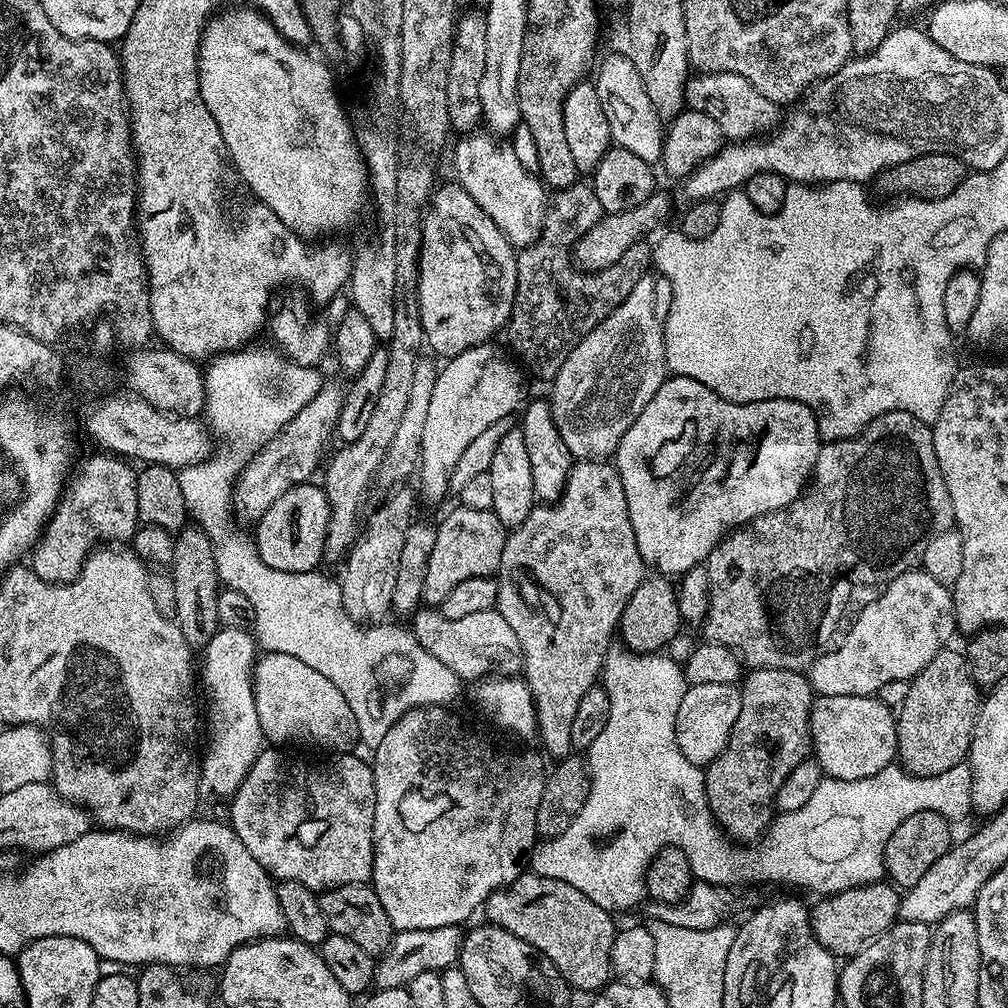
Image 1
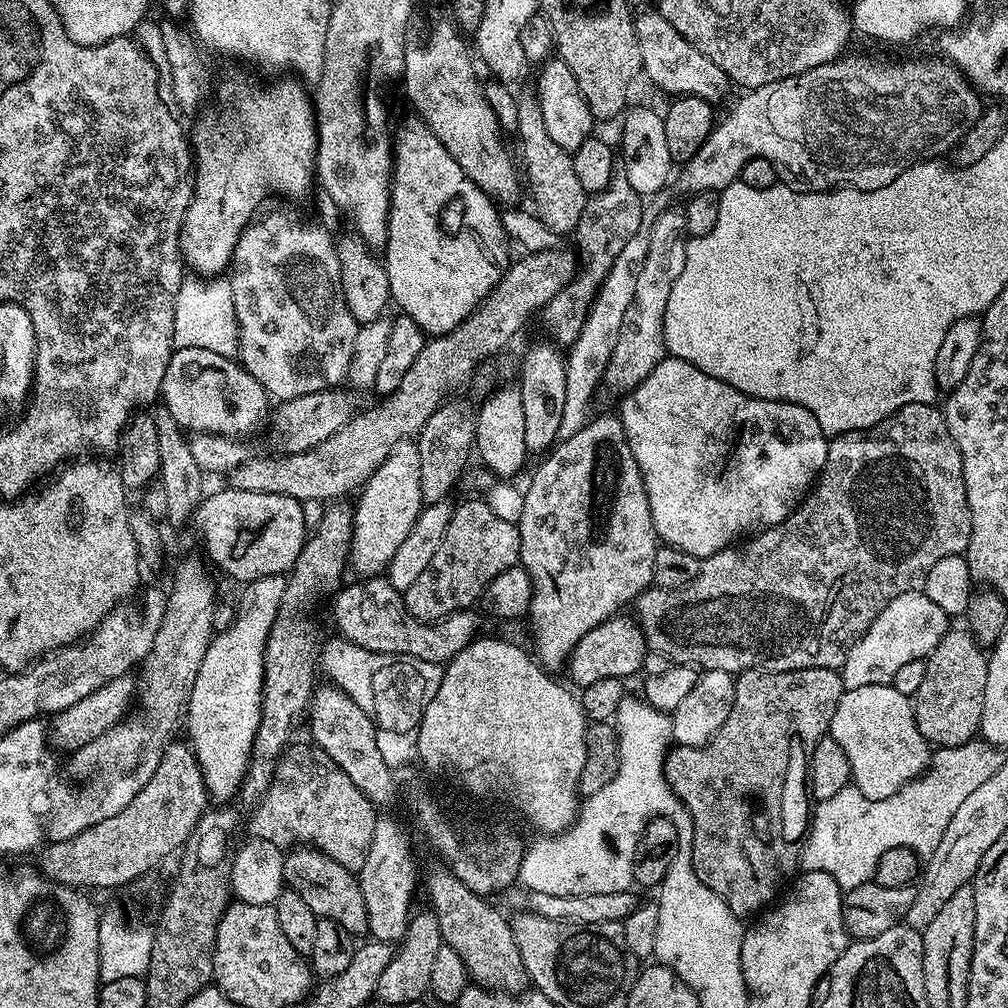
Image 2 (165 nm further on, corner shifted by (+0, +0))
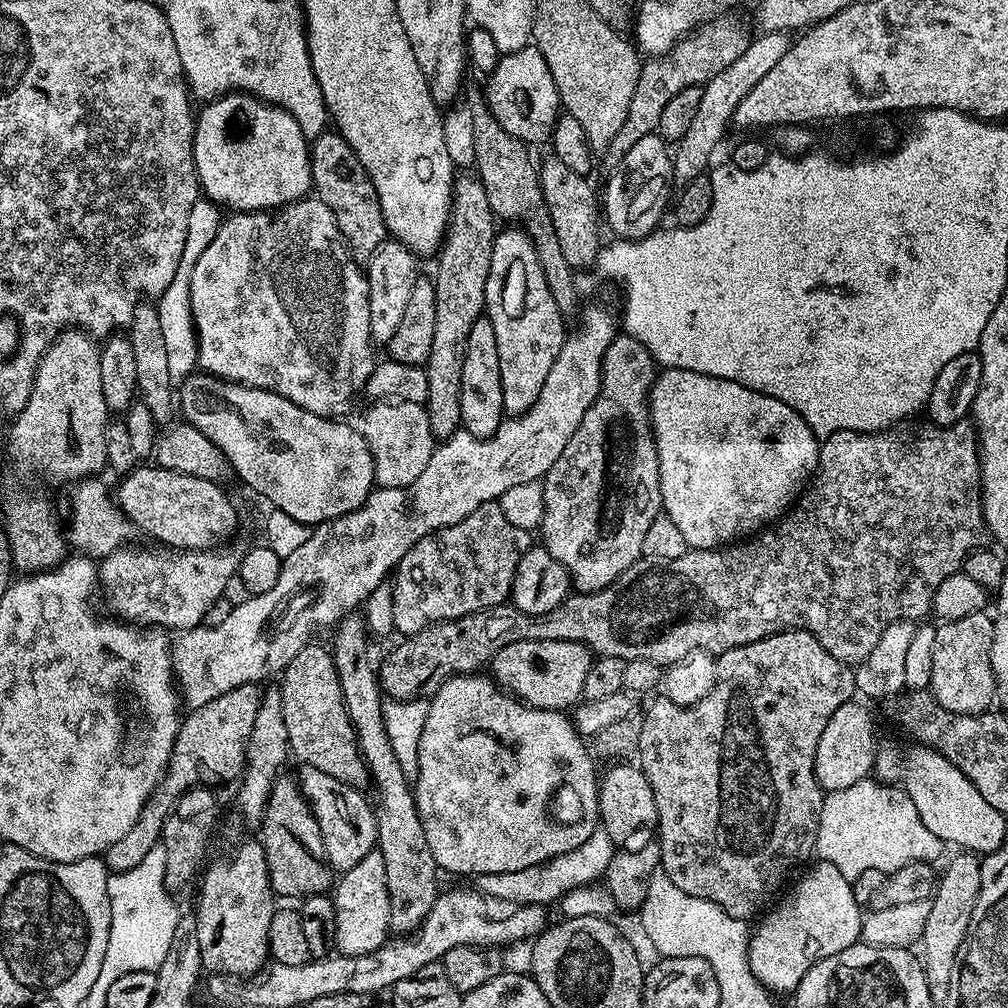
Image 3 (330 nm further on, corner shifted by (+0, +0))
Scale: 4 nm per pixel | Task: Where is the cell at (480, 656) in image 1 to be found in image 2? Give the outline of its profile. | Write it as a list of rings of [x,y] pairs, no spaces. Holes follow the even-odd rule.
[[[383,575],[360,578],[355,582],[357,584],[345,583],[335,593],[331,601],[332,620],[343,639],[362,646],[368,652],[413,656],[422,662],[444,666],[477,639],[480,620],[475,611],[455,612],[441,620],[425,622],[410,615],[402,593]]]

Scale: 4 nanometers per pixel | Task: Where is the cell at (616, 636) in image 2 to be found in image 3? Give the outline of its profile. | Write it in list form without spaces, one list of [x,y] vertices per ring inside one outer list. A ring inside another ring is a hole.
[[[553,640],[510,642],[510,646],[502,646],[502,650],[498,650],[498,654],[492,656],[490,676],[499,687],[515,696],[521,704],[529,704],[532,708],[542,710],[564,712],[581,699],[582,682],[586,682],[586,674],[590,674],[593,659],[592,649],[576,642]]]

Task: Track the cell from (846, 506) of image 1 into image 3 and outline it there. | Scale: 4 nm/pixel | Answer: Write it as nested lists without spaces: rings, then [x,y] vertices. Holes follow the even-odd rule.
[[[971,419],[959,420],[957,424],[951,424],[948,428],[939,428],[931,422],[924,424],[912,424],[916,422],[901,422],[891,428],[885,428],[882,432],[835,432],[827,437],[820,446],[820,463],[810,487],[797,499],[794,507],[773,527],[771,530],[761,531],[743,542],[737,542],[731,546],[717,548],[697,548],[682,554],[674,562],[663,566],[649,567],[649,572],[641,574],[637,580],[632,572],[624,572],[610,586],[606,586],[597,592],[569,595],[550,614],[522,614],[522,610],[511,606],[498,608],[486,608],[482,612],[466,614],[457,620],[444,620],[441,624],[431,624],[423,628],[421,632],[415,632],[412,636],[401,639],[400,645],[384,660],[384,665],[379,665],[378,681],[383,695],[388,700],[414,700],[417,698],[431,697],[437,692],[444,681],[452,676],[467,676],[481,671],[480,668],[489,663],[502,646],[510,646],[510,642],[522,642],[523,640],[553,640],[554,642],[576,642],[585,644],[591,648],[597,657],[613,656],[622,658],[625,662],[632,659],[649,660],[659,666],[676,664],[682,658],[686,658],[691,652],[706,652],[719,654],[726,650],[734,650],[738,646],[746,646],[750,642],[758,642],[762,638],[772,636],[775,632],[787,632],[790,628],[801,628],[803,632],[814,634],[834,658],[849,666],[859,666],[878,646],[878,638],[890,626],[899,620],[920,622],[925,619],[924,615],[932,612],[934,594],[950,574],[961,571],[964,559],[977,548],[981,547],[989,539],[990,533],[984,521],[984,505],[982,503],[982,489],[980,486],[980,441],[976,434],[975,423]]]

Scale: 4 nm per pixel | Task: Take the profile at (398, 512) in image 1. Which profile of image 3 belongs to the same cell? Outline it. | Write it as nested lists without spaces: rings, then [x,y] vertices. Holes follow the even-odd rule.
[[[401,400],[376,402],[371,407],[364,416],[362,431],[374,462],[376,484],[382,488],[408,488],[426,470],[426,462],[438,447],[437,437],[430,430],[427,407]]]

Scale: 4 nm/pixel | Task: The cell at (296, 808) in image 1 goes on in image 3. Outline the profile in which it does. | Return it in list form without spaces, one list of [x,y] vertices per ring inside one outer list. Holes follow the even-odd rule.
[[[304,766],[299,769],[298,783],[302,794],[312,807],[314,818],[318,822],[318,830],[324,843],[324,859],[333,873],[343,874],[358,866],[366,854],[376,848],[376,813],[373,805],[363,795],[361,789],[350,784],[338,782],[338,778],[330,778],[330,774],[322,774],[322,770]]]

